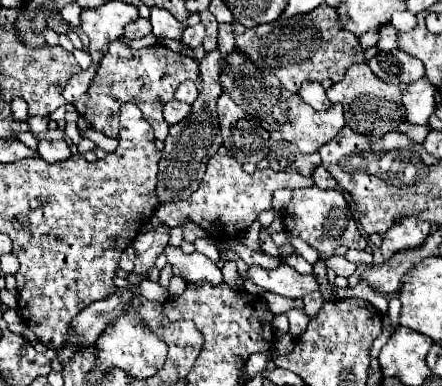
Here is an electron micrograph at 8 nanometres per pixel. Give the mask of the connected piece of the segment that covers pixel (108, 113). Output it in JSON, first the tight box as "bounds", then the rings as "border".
{"bounds":[75,39,199,141],"border":[[[121,39],[109,45],[107,55],[101,59],[97,75],[89,85],[89,91],[75,101],[77,113],[97,131],[107,137],[119,136],[119,109],[123,103],[135,103],[143,111],[143,117],[151,123],[155,137],[165,141],[169,125],[163,119],[163,105],[173,99],[177,87],[187,79],[197,79],[199,65],[195,59],[189,59],[183,53],[173,53],[169,47],[155,43],[145,49],[129,49]]]}

